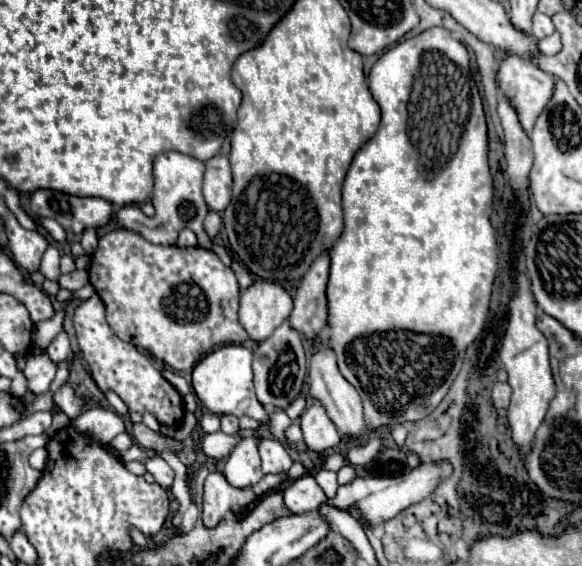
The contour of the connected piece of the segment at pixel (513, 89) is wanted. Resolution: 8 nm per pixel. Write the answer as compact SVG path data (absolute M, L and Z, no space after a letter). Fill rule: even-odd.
M511 52L507 58L499 62L499 68L495 70L495 80L499 84L499 92L507 98L507 102L515 108L519 122L525 132L531 132L537 116L543 112L545 104L549 102L553 94L553 78L539 70L535 64L531 64L527 58Z

